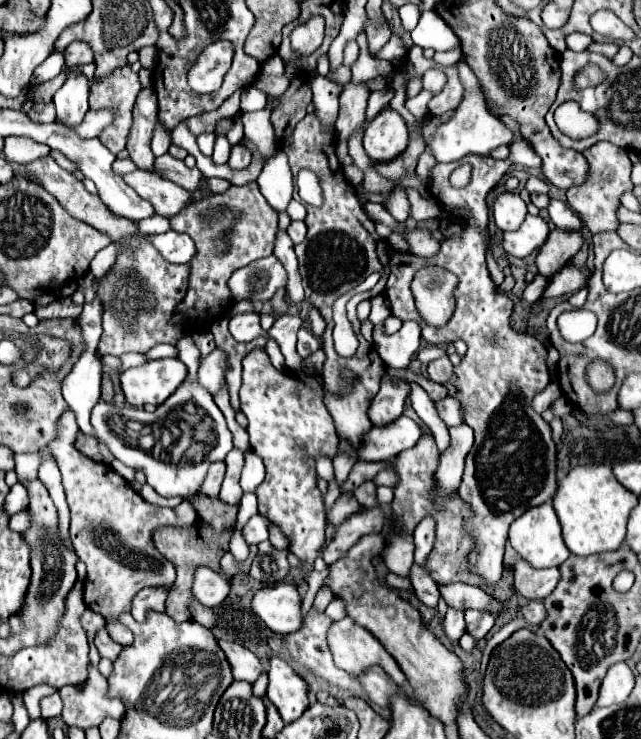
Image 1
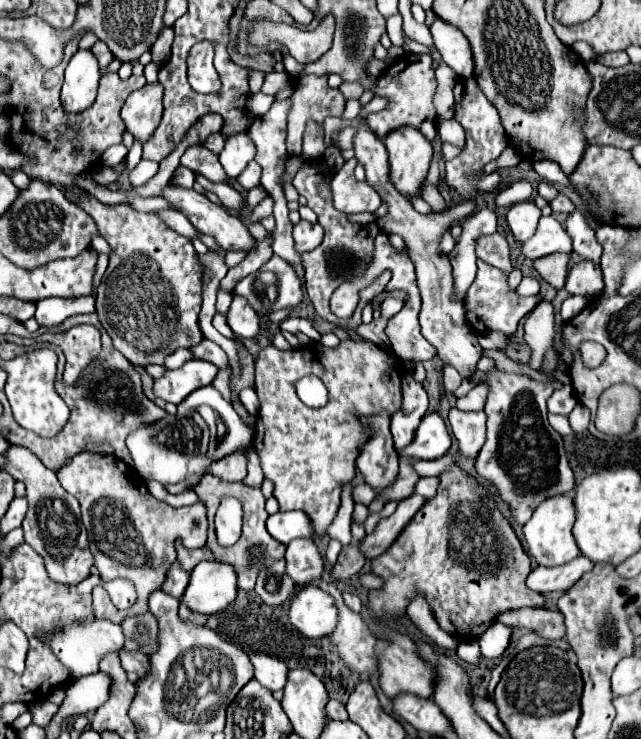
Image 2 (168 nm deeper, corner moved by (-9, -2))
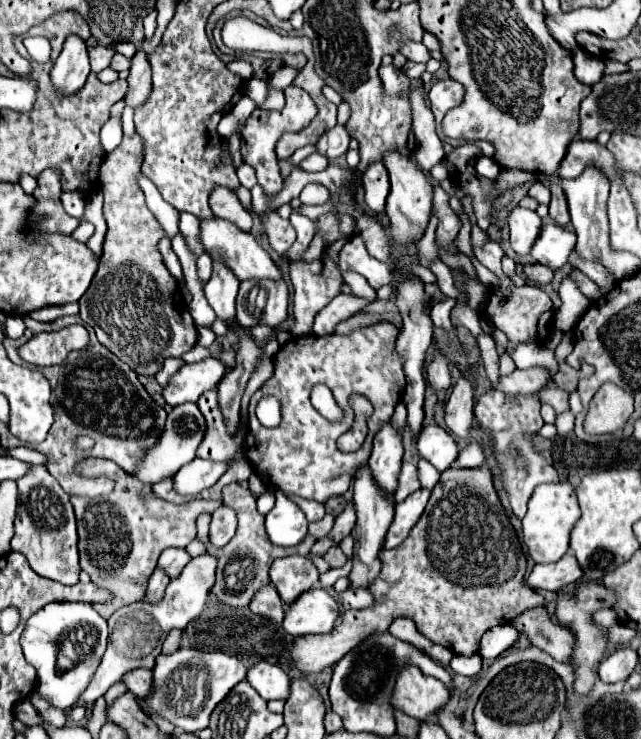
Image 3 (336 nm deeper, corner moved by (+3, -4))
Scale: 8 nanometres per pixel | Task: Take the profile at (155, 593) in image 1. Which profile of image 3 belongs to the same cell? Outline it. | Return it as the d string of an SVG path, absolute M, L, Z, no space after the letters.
M166 548L158 560L158 566L166 570L170 578L178 578L182 568L192 560L192 556L184 548Z

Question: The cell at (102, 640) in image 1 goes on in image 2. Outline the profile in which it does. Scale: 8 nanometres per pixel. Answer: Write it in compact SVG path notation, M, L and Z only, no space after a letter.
M122 648L122 650L118 652L118 656L120 656L122 668L124 668L126 672L136 672L138 676L144 676L144 672L148 670L148 656L142 654L140 650L128 652L126 648Z

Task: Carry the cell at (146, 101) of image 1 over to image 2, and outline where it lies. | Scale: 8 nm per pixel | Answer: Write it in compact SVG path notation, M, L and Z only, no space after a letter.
M146 84L128 96L122 108L122 120L126 124L126 130L144 144L160 126L162 110L162 86Z

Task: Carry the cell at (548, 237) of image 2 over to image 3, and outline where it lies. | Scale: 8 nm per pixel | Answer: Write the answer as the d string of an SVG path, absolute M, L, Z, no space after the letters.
M544 224L536 246L532 248L532 258L550 270L558 270L568 262L570 252L576 246L576 234L558 224Z

